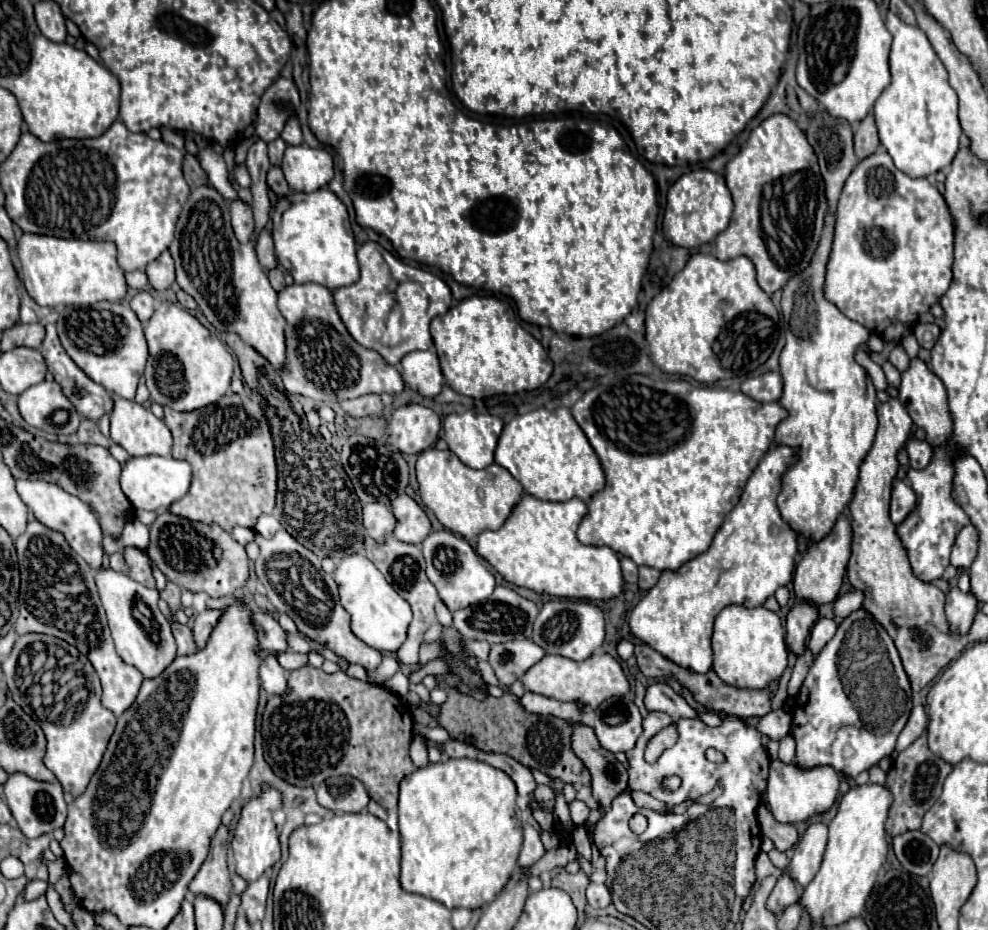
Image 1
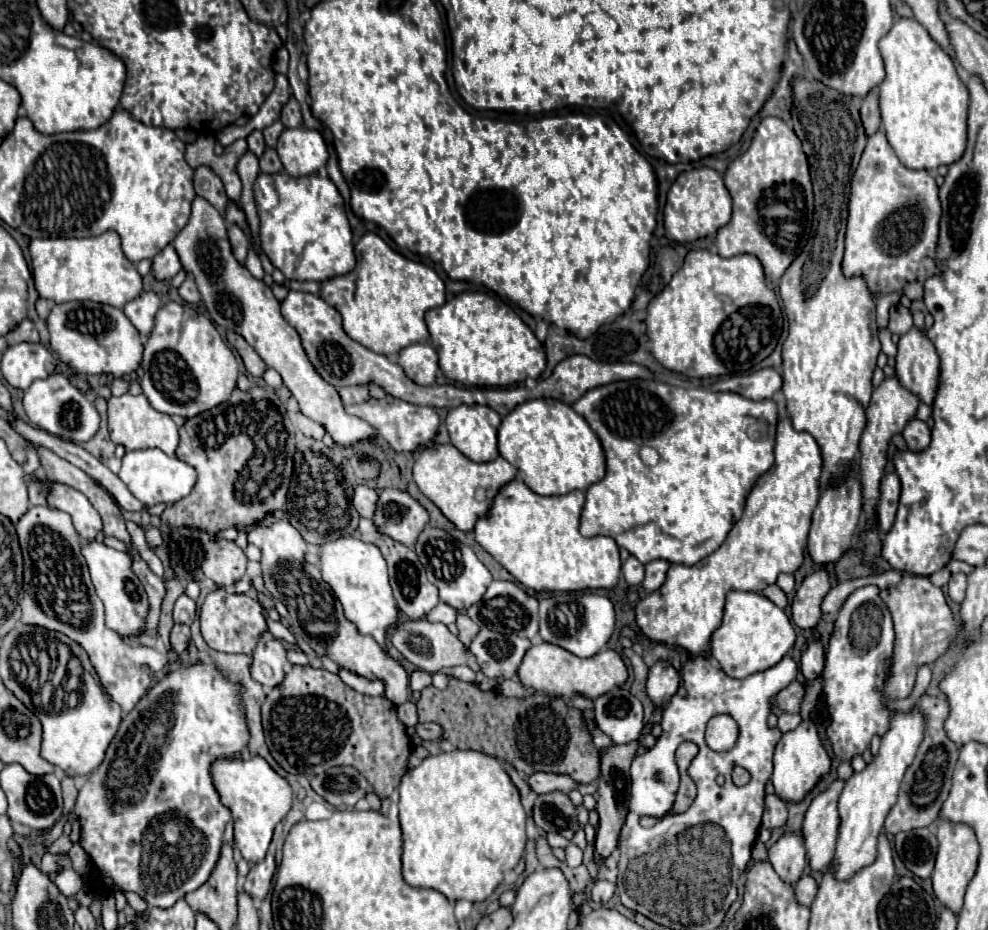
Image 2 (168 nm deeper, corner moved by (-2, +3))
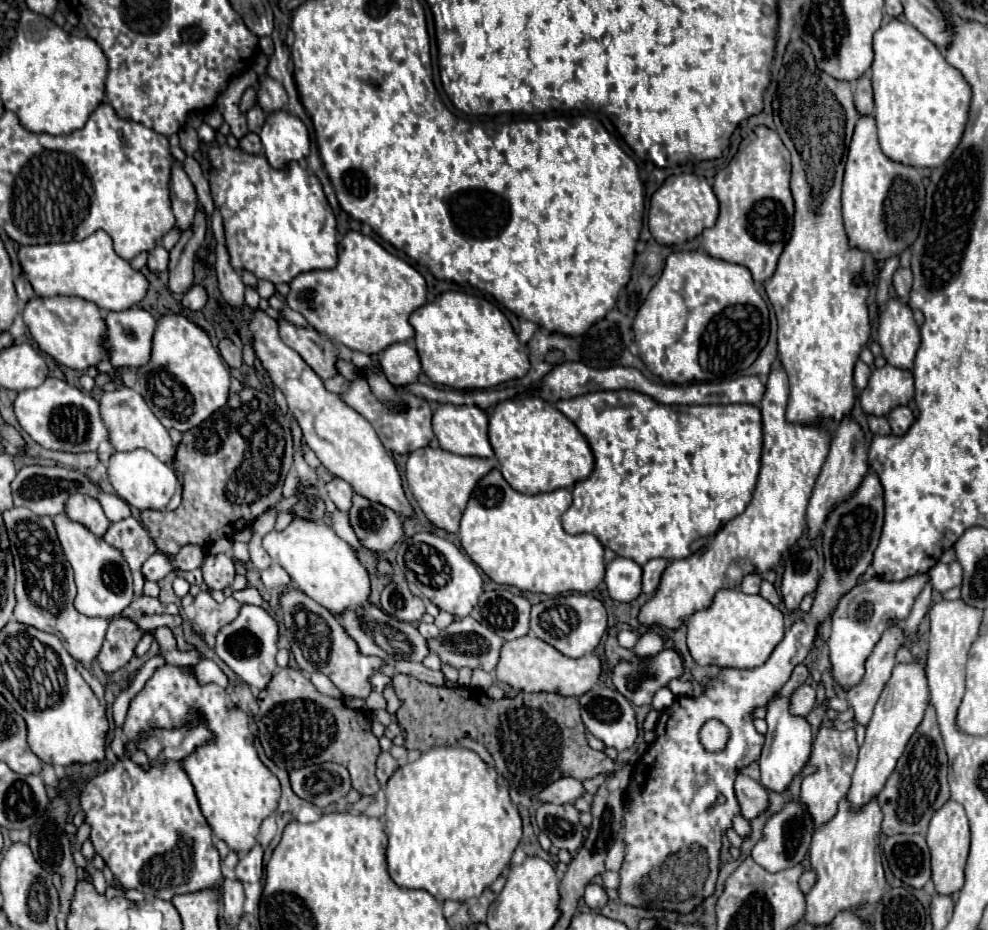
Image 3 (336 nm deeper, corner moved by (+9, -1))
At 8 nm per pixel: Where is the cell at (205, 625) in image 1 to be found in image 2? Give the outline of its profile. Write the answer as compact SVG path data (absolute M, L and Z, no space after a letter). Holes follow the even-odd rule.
M224 588L210 592L200 610L202 636L206 644L218 652L240 652L250 654L260 638L260 632L266 630L266 618L262 614L262 606L258 600L246 594L230 594Z

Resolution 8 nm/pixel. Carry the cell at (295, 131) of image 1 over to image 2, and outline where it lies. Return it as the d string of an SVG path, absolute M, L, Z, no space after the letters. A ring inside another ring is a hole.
M290 96L290 100L282 106L282 114L280 114L280 122L286 128L296 128L296 124L302 124L302 114L300 114L300 104L296 102L294 96Z

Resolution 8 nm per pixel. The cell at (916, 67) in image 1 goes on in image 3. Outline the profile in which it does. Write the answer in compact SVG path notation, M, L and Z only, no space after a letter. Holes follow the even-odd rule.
M893 18L889 24L881 26L873 36L873 52L871 82L875 96L875 120L879 130L879 144L883 154L905 166L913 168L939 168L943 166L953 150L957 148L963 128L967 122L971 88L963 80L961 72L947 64L945 56L937 50L933 42L929 42L915 26L901 18Z

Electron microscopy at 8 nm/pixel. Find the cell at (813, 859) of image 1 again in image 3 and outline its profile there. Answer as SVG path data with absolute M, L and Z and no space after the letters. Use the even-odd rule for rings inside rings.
M821 726L811 754L811 762L817 766L817 772L813 776L805 776L801 784L801 804L809 808L809 816L813 816L815 828L827 824L837 814L837 804L841 802L851 784L851 774L857 762L857 750L859 746L855 742L855 730L837 730L833 726Z

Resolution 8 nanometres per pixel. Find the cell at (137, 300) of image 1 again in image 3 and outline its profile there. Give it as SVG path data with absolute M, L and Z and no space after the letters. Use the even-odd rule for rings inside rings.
M133 306L123 312L105 312L105 322L111 364L115 368L143 366L151 356L155 318L147 310Z

